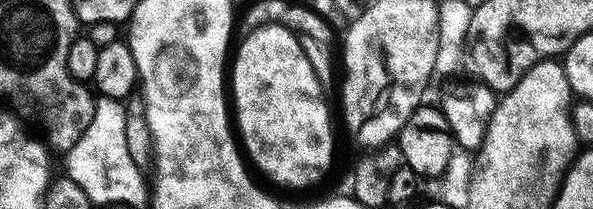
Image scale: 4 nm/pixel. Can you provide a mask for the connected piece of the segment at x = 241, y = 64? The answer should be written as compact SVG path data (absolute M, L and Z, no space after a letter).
M267 24L247 33L243 38L245 40L241 42L237 52L235 49L234 59L230 64L230 100L234 105L234 124L238 129L243 151L246 153L247 159L253 165L256 163L274 183L281 184L284 188L308 188L311 184L318 183L327 174L328 167L332 164L332 116L328 113L328 104L324 101L324 92L320 89L320 80L316 77L316 68L312 65L307 50L300 45L302 43L301 37L291 28L283 28L280 24Z

